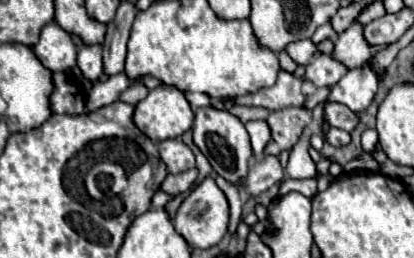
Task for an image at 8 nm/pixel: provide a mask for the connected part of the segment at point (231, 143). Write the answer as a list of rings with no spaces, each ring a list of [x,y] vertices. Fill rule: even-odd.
[[[213,107],[199,109],[195,113],[195,123],[193,123],[193,141],[201,149],[201,153],[209,159],[217,175],[225,177],[233,185],[239,185],[239,181],[247,177],[253,149],[245,125],[235,115],[231,115],[229,111],[217,111]]]

